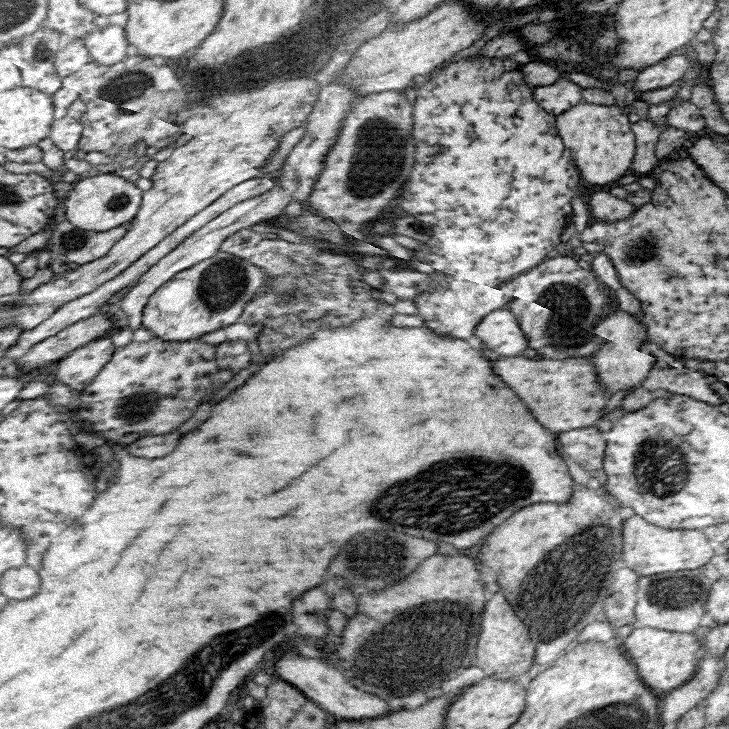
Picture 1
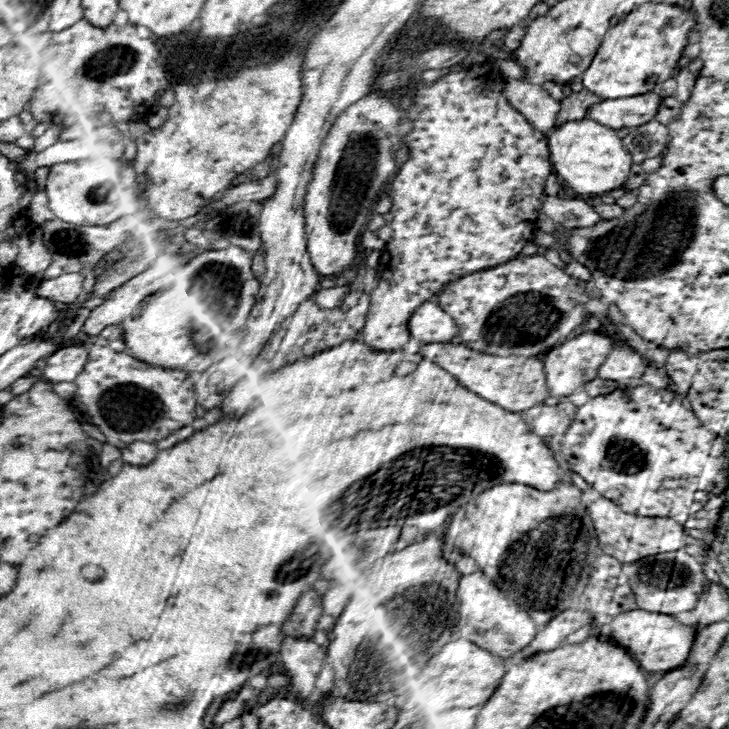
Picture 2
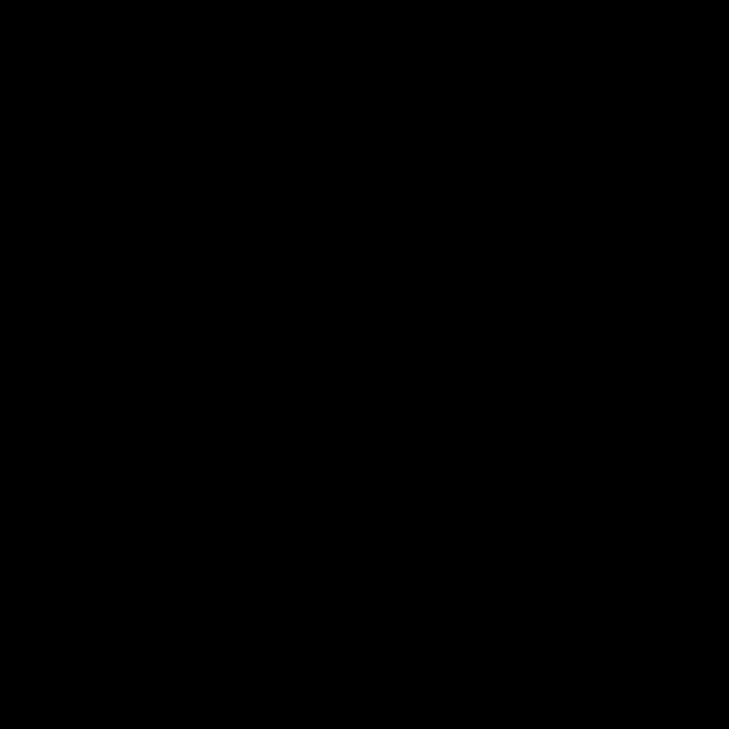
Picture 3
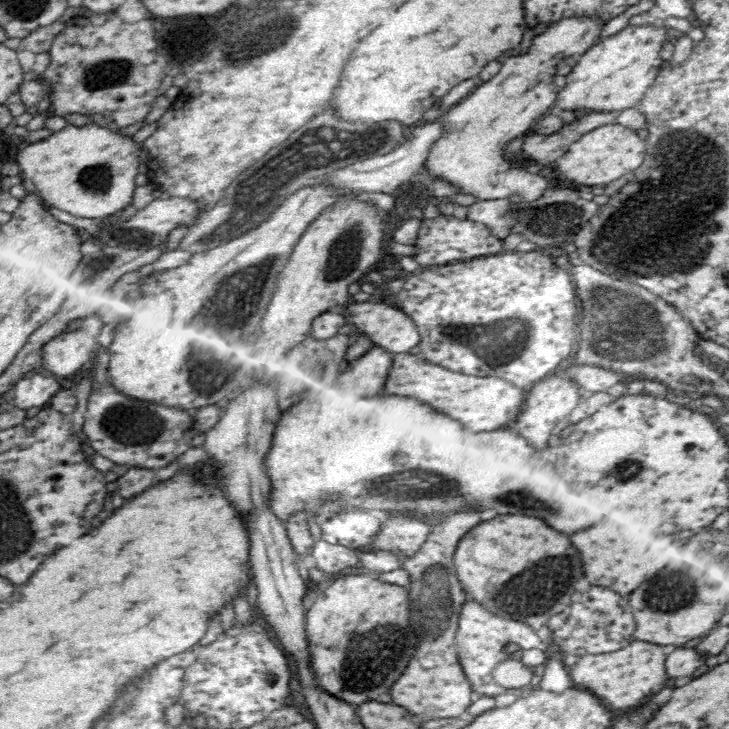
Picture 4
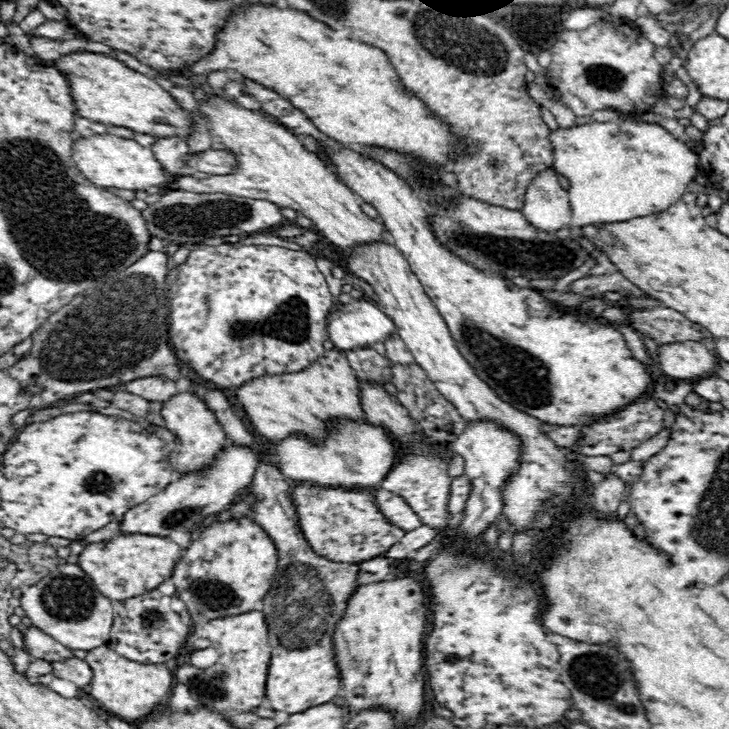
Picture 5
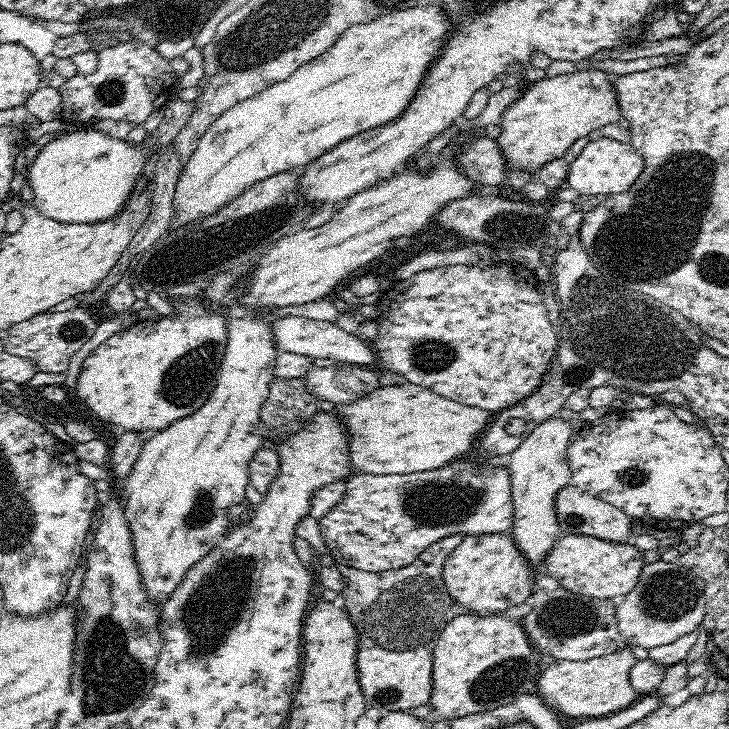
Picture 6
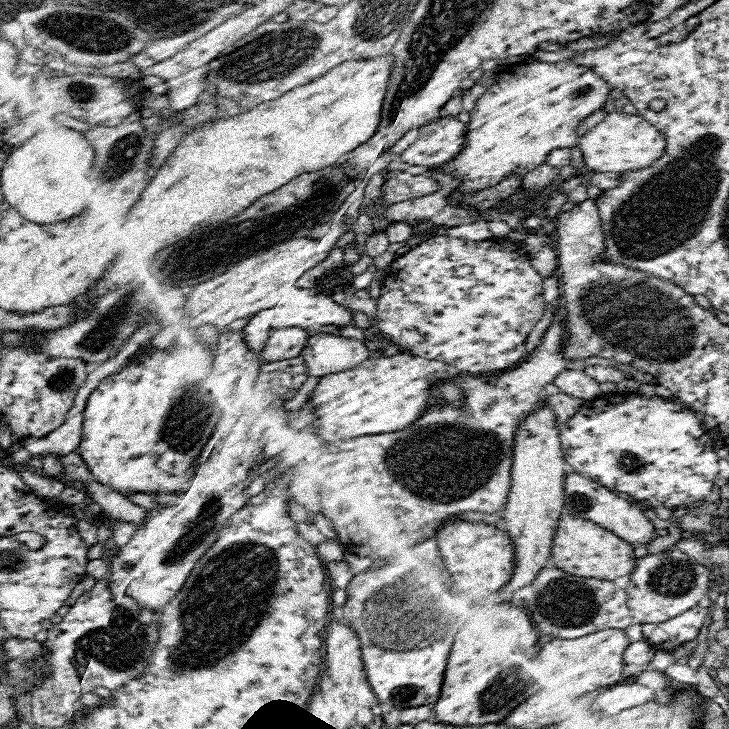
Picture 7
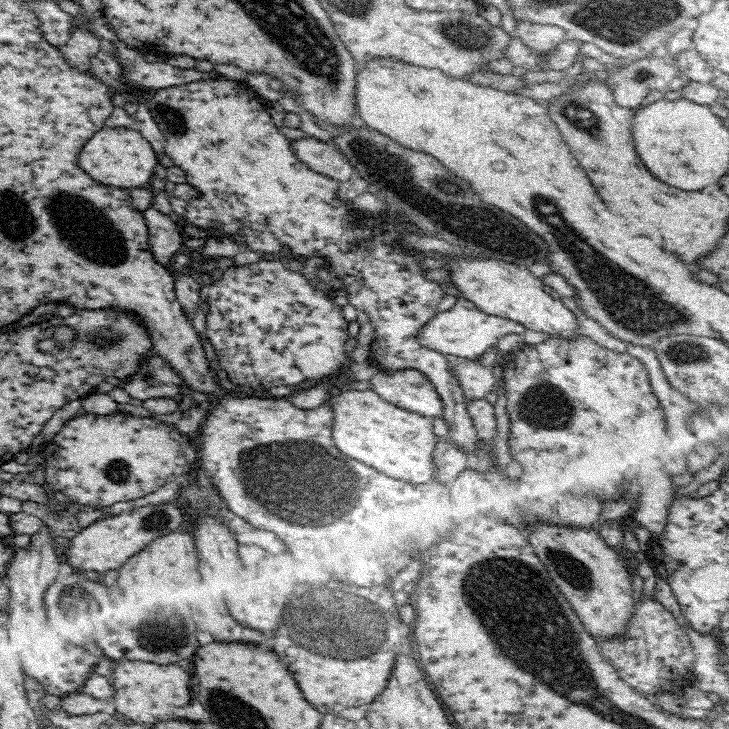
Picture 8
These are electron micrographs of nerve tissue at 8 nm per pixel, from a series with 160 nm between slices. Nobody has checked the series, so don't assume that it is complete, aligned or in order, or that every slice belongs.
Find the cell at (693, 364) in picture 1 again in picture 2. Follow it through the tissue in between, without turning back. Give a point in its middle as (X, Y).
(722, 383)

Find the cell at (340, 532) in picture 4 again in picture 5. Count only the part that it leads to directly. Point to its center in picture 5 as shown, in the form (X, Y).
(396, 513)

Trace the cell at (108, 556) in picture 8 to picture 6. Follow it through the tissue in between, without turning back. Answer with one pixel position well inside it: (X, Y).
(579, 514)

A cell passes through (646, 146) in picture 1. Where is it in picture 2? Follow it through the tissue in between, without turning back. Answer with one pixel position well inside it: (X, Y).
(650, 141)

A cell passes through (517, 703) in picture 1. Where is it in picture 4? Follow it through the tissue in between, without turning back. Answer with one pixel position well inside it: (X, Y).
(433, 688)

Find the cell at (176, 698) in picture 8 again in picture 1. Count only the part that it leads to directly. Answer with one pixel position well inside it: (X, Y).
(667, 659)

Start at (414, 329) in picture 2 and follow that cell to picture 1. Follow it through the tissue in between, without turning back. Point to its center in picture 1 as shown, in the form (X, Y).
(501, 332)

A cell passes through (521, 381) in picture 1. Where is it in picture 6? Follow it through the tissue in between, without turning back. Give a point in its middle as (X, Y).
(407, 429)

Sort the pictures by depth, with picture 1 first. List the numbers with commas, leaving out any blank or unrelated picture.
1, 2, 4, 5, 6, 7, 8

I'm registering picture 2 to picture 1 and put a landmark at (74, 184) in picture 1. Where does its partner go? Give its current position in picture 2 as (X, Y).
(54, 171)

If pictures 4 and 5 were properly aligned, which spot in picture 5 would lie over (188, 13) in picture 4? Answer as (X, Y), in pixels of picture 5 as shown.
(526, 13)

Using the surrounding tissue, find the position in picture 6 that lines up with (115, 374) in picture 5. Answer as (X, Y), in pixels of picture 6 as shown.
(617, 373)

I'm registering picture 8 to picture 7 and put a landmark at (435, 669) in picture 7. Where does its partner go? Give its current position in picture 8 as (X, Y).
(298, 677)

